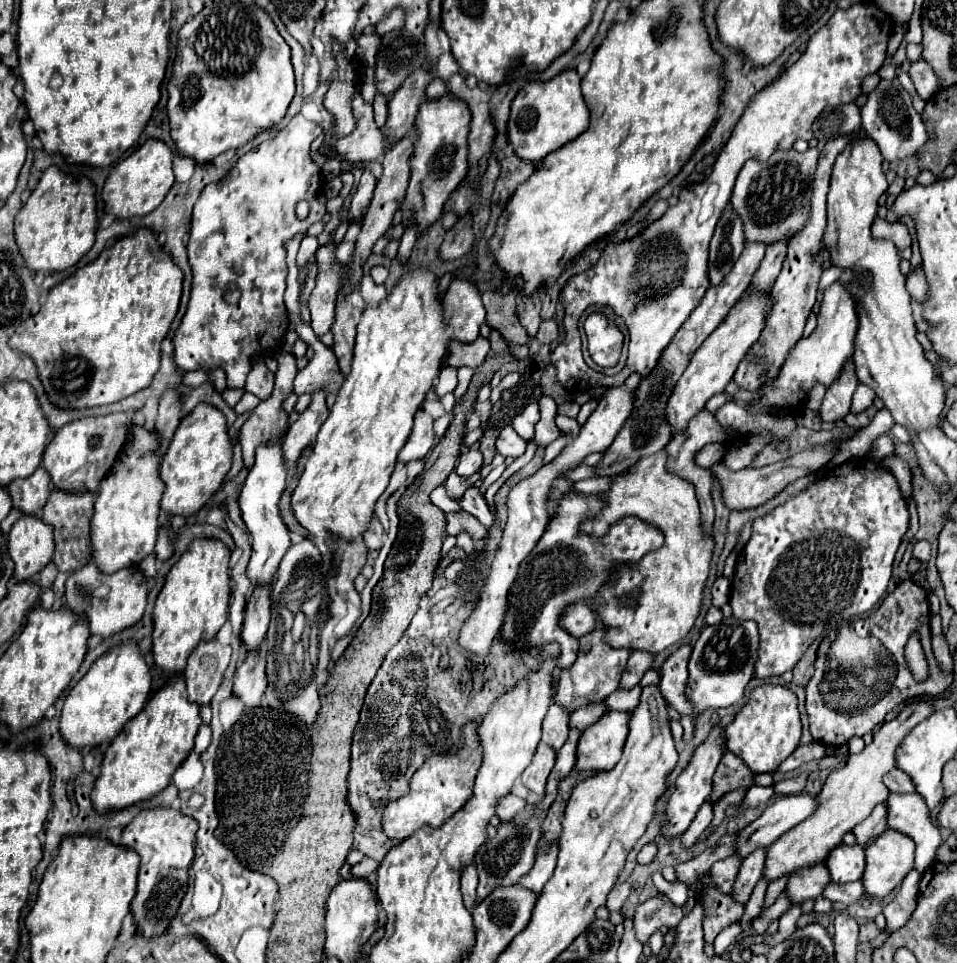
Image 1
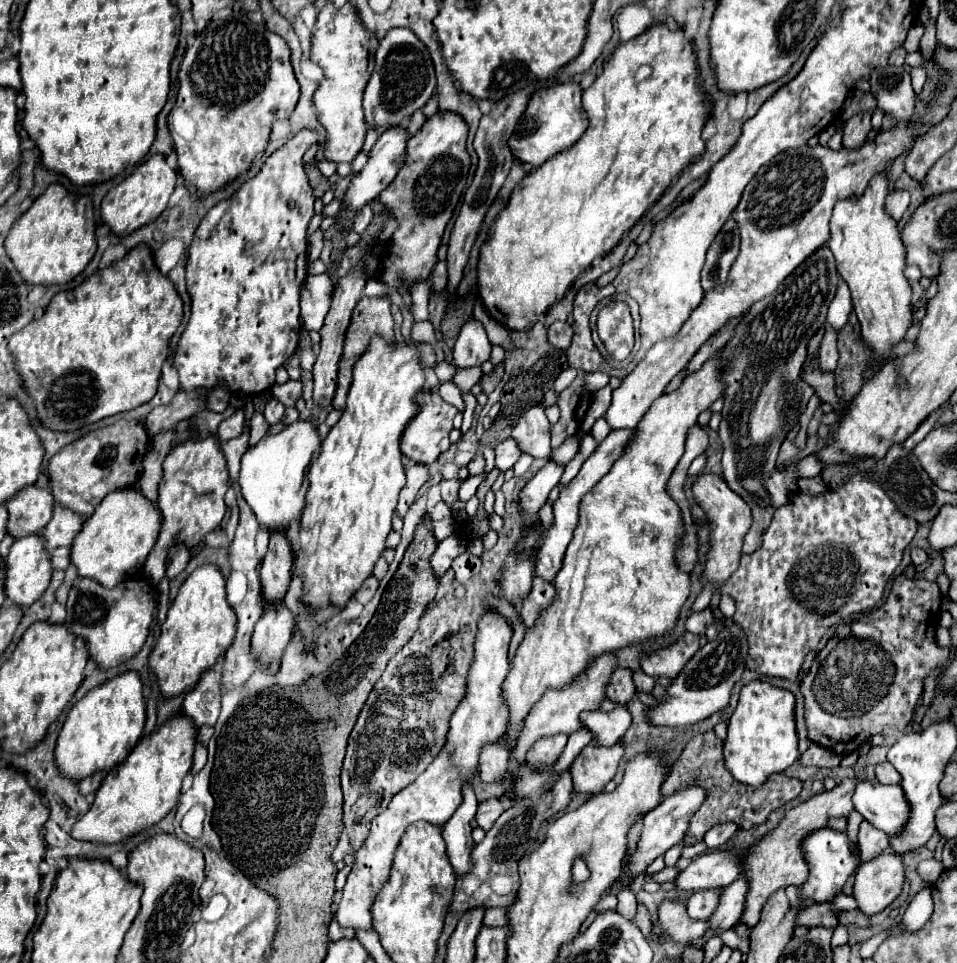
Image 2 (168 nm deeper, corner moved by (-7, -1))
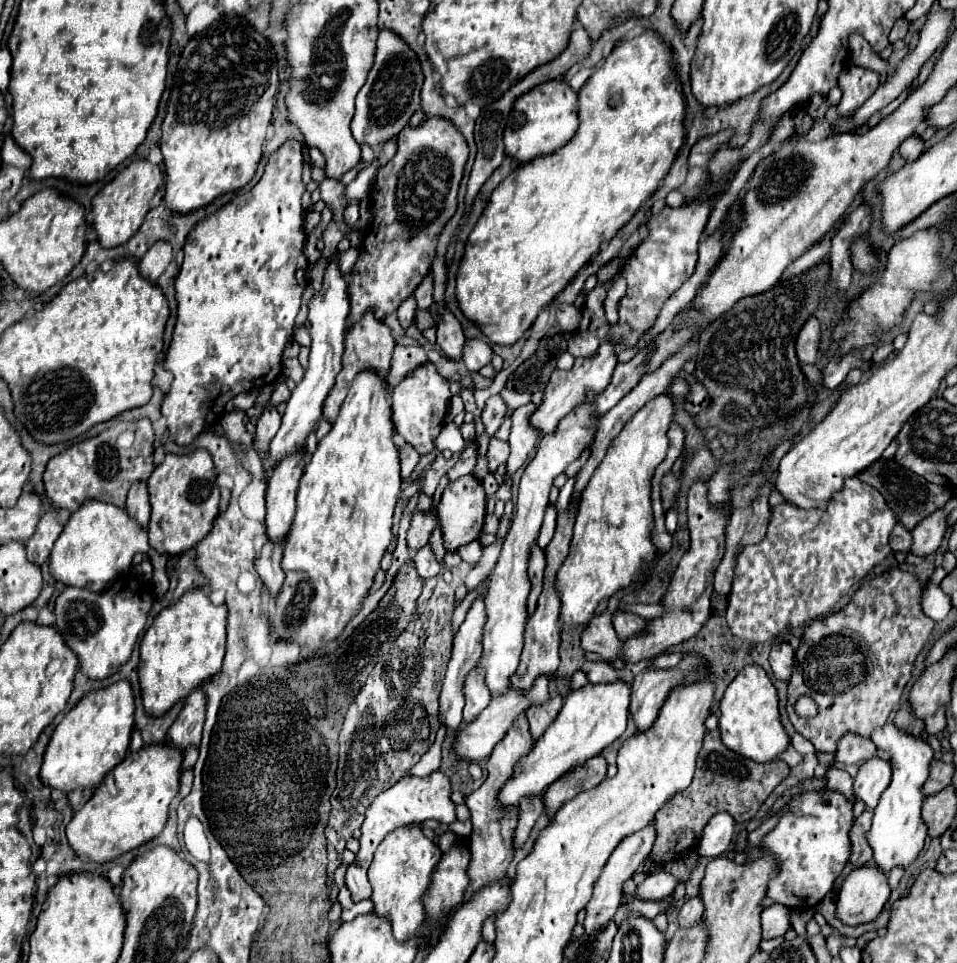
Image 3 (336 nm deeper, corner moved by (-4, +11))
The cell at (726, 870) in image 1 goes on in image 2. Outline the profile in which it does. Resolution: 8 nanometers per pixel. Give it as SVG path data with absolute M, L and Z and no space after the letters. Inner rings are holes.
M698 890L692 894L692 898L686 904L688 916L692 920L708 920L720 900L720 890Z

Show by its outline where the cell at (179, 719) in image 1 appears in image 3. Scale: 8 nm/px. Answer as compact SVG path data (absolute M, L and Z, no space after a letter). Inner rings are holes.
M167 742L147 744L139 752L127 752L125 760L105 776L89 802L67 824L67 840L75 854L91 862L109 862L155 838L163 830L169 804L179 790L181 764L183 750Z

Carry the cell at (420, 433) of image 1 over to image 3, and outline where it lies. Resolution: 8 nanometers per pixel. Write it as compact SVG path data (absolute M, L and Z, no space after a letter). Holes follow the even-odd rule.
M421 366L409 376L405 376L391 394L393 400L393 426L399 436L403 436L419 454L429 454L435 450L435 438L445 426L445 414L449 408L451 392L447 380L431 366Z

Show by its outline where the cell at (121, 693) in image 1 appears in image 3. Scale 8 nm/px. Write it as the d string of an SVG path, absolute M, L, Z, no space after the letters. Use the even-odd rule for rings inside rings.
M119 680L107 688L87 692L57 724L41 768L41 780L63 792L75 788L97 788L105 774L127 754L135 716L135 696L129 680Z

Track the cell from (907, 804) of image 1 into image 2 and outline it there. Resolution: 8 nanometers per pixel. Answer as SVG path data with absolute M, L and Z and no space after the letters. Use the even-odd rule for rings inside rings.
M860 782L854 790L854 808L878 830L900 832L908 820L908 802L898 784Z

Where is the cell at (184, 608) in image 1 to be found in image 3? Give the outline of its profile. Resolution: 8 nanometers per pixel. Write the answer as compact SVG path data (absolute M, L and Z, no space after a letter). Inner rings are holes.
M205 588L187 590L175 604L163 608L145 632L139 652L139 682L143 690L143 704L149 714L167 712L177 700L185 698L193 686L215 676L221 670L225 656L225 626L227 606L215 606Z

